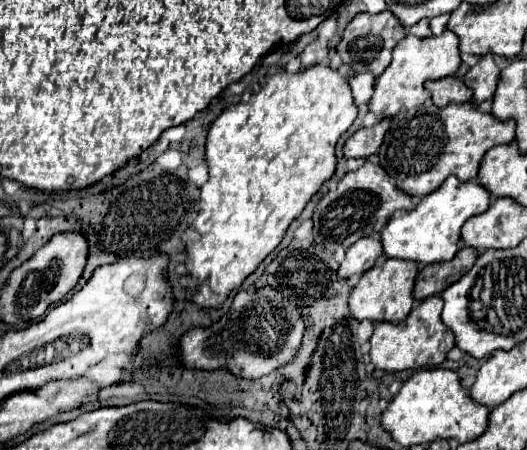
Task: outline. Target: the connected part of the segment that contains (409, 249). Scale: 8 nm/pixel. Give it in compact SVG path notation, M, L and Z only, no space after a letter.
M450 175L432 195L422 197L422 201L412 211L396 211L388 225L380 231L384 255L396 259L410 259L422 263L450 261L460 249L462 225L466 219L486 211L492 203L492 193L486 187L480 187L476 181L460 181Z

